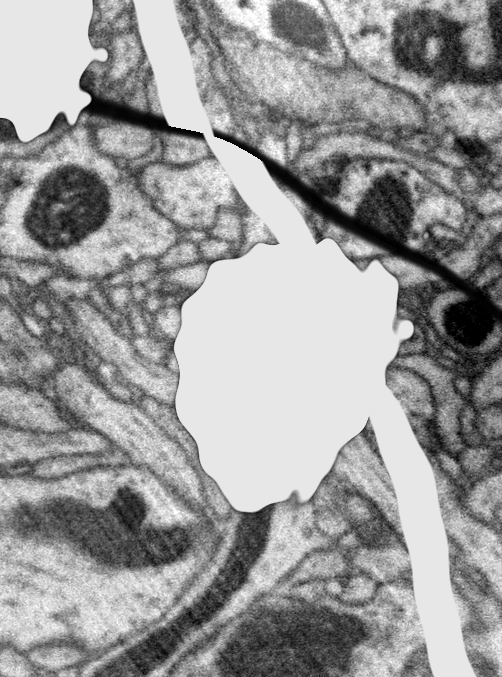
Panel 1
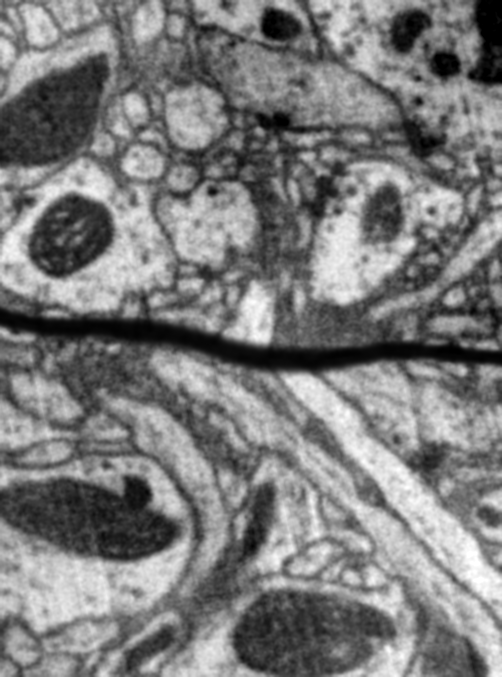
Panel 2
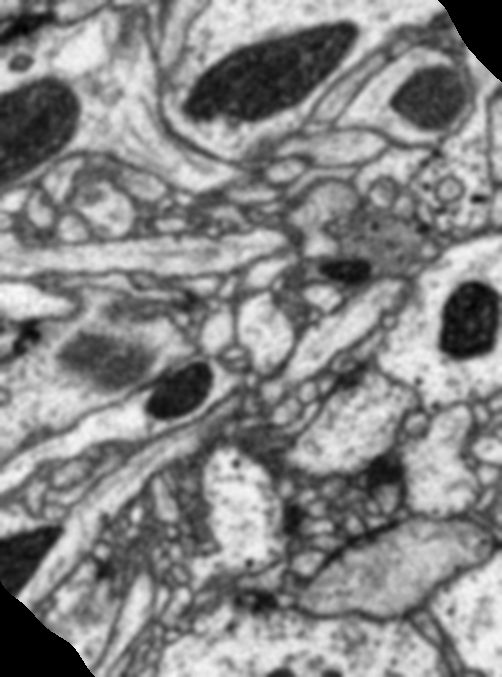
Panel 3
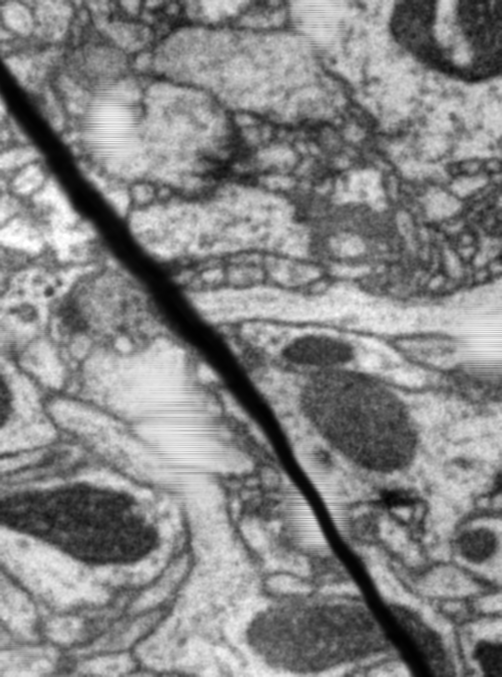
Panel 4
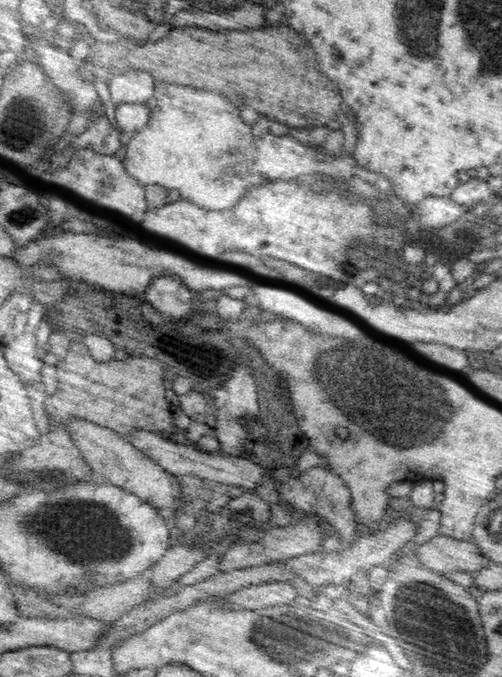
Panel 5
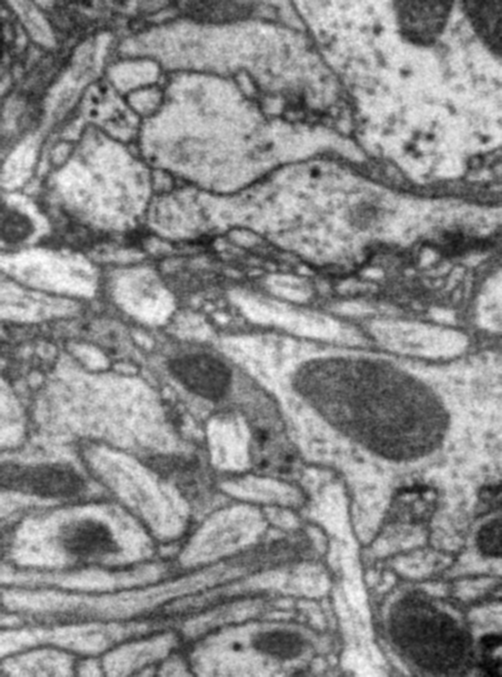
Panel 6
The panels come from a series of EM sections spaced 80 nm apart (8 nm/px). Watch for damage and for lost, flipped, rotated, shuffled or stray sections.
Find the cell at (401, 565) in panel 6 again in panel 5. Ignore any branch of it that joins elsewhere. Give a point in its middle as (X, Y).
(442, 554)

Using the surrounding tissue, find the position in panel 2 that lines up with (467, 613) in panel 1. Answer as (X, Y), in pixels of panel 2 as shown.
(449, 615)

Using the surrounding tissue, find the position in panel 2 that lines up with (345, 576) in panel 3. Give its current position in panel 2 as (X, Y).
(327, 106)

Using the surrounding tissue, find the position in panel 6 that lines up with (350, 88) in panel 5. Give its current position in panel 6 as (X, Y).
(356, 78)

